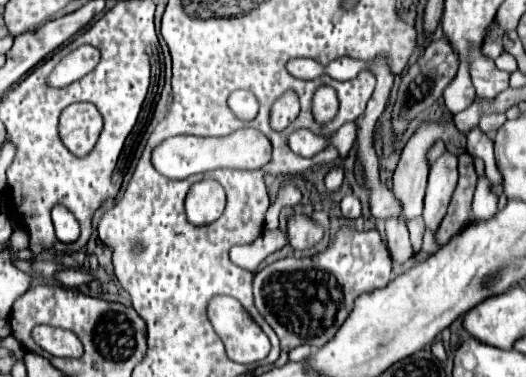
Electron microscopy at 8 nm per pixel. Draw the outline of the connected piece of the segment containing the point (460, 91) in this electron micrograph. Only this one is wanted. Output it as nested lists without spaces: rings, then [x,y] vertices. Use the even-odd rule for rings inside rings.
[[[460,64],[460,70],[458,70],[456,78],[444,90],[446,108],[450,110],[450,114],[458,114],[472,104],[474,96],[476,96],[476,92],[474,92],[472,80],[470,80],[470,72],[462,72],[462,64]]]

